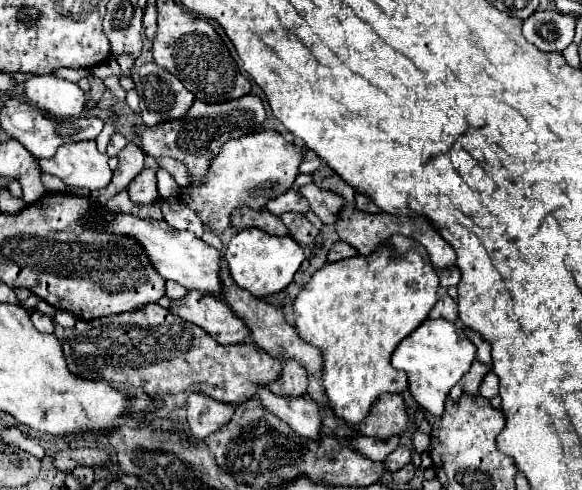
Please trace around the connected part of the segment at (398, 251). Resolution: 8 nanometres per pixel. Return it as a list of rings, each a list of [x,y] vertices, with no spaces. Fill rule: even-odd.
[[[392,235],[366,257],[356,255],[344,261],[326,263],[312,275],[308,285],[298,293],[298,299],[294,301],[296,331],[306,343],[312,343],[324,353],[322,379],[336,417],[348,423],[360,423],[380,393],[398,393],[408,387],[408,377],[390,365],[390,357],[398,343],[428,317],[430,309],[438,301],[436,291],[438,275],[426,249],[404,235]]]

